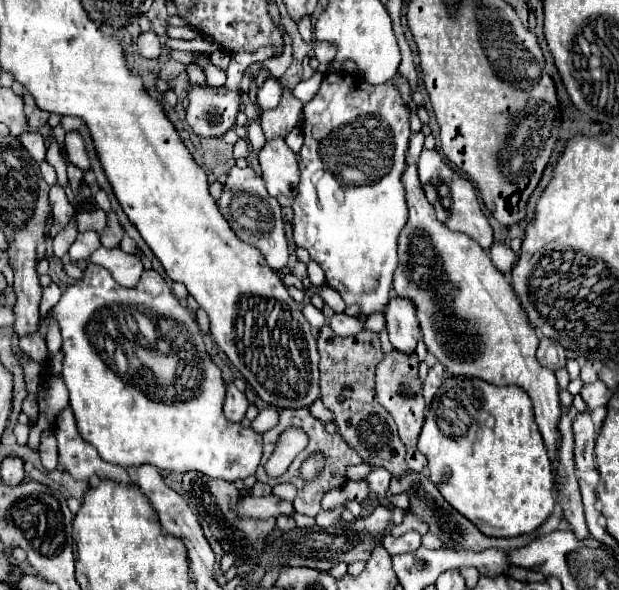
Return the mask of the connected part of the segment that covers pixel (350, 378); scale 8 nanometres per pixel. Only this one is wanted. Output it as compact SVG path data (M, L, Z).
M328 325L318 333L320 353L320 399L334 413L338 433L358 451L364 463L386 467L392 477L402 479L406 467L406 447L398 437L392 415L378 403L374 391L374 373L378 363L384 359L378 333L362 331L352 337L336 335Z

